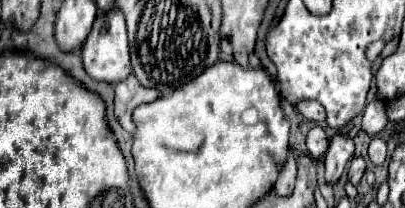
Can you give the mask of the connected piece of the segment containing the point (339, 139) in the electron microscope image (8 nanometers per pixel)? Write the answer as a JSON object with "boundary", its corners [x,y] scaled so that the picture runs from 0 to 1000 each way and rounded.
{"boundary":[[[827,644],[812,673],[812,721],[802,740],[802,865],[807,875],[822,885],[837,865],[857,779],[872,760],[872,731],[877,731],[877,692],[862,654]]]}

